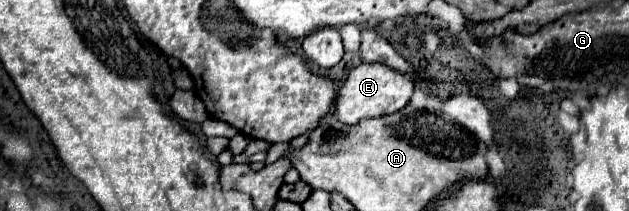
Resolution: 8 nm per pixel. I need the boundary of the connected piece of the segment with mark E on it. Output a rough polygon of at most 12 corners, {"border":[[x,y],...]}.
{"border":[[382,64],[354,68],[336,96],[344,124],[402,110],[414,80]]}

